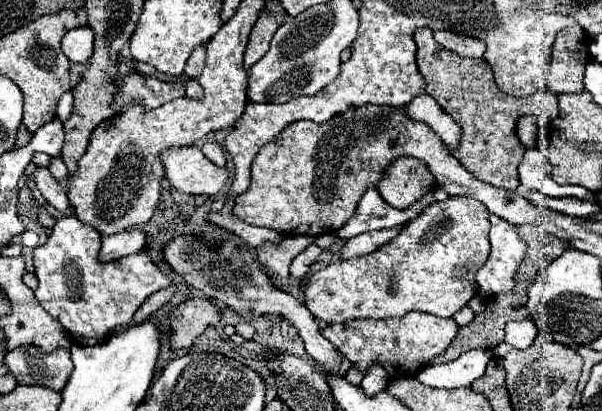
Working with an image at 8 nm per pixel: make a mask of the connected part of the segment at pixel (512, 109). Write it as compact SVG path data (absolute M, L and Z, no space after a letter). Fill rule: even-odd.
M418 28L414 40L418 44L416 52L418 72L426 82L424 94L438 100L442 110L450 114L462 128L460 144L454 150L450 150L450 154L458 158L460 164L468 172L472 172L478 180L492 184L496 188L516 190L520 186L516 170L526 150L516 136L516 122L524 115L534 115L542 123L552 121L558 116L558 96L550 90L538 90L528 98L504 94L496 86L492 70L484 60L462 58L458 54L452 54L450 50L444 50L434 40L432 30L428 28ZM480 126L484 128L480 130Z

